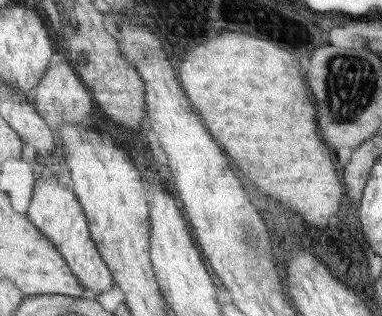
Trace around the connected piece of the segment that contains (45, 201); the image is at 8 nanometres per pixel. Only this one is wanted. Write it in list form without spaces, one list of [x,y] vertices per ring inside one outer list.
[[[48,174],[46,180],[38,180],[34,184],[34,196],[28,208],[28,220],[60,250],[62,258],[72,266],[74,274],[78,276],[84,290],[90,290],[92,294],[100,296],[102,292],[108,292],[116,278],[112,276],[112,270],[108,264],[104,264],[104,258],[100,250],[96,248],[96,242],[92,240],[92,230],[88,224],[88,214],[84,212],[84,204],[78,200],[78,196],[70,190],[66,190],[64,184],[56,180],[56,176]]]

